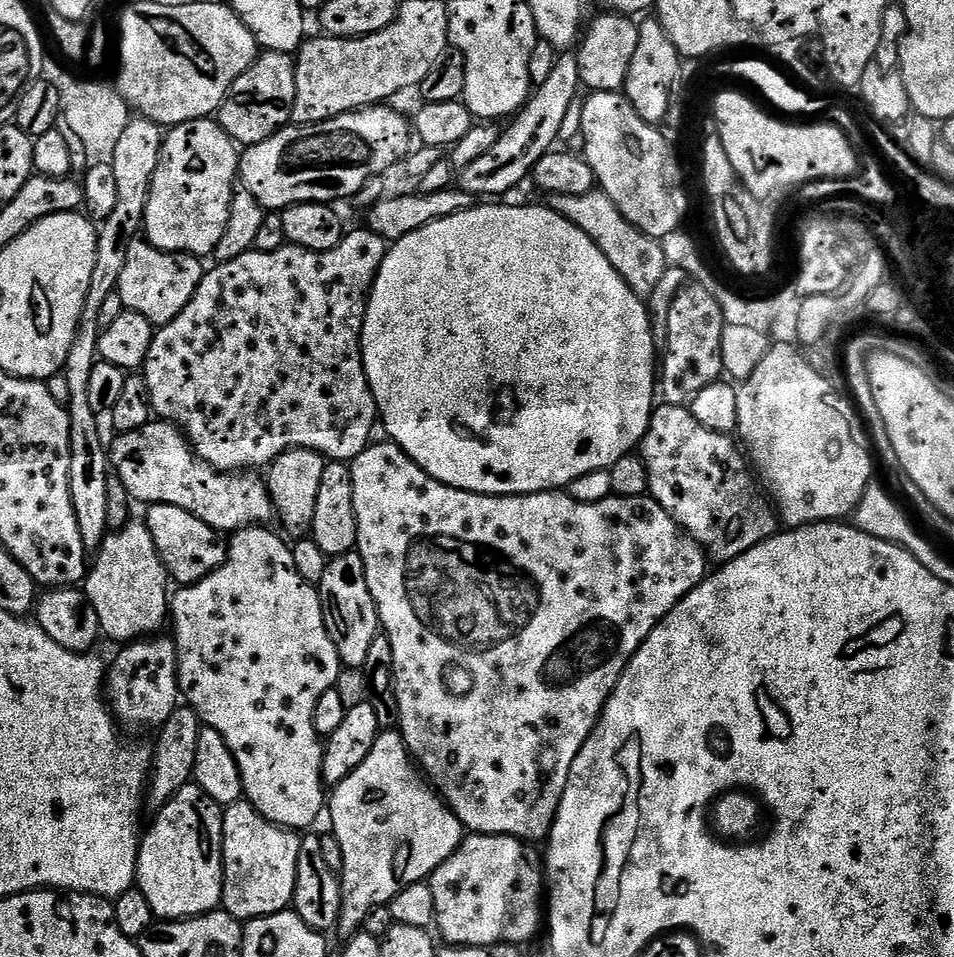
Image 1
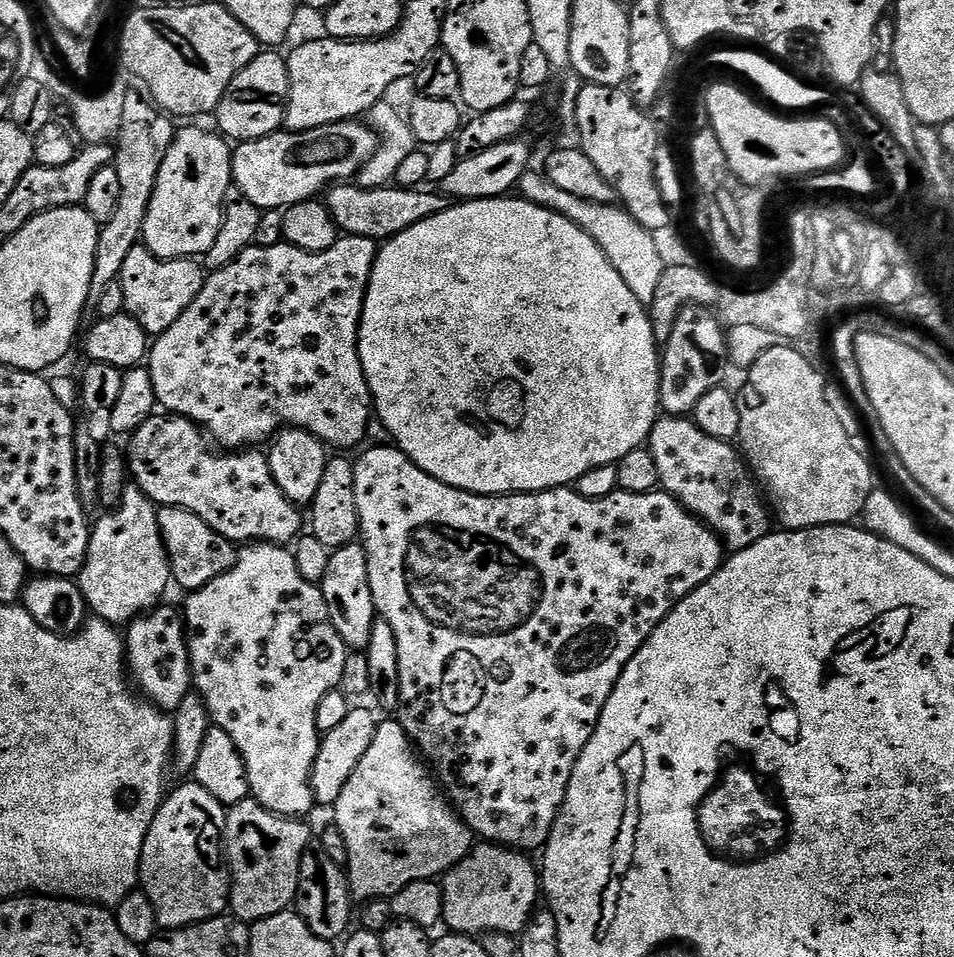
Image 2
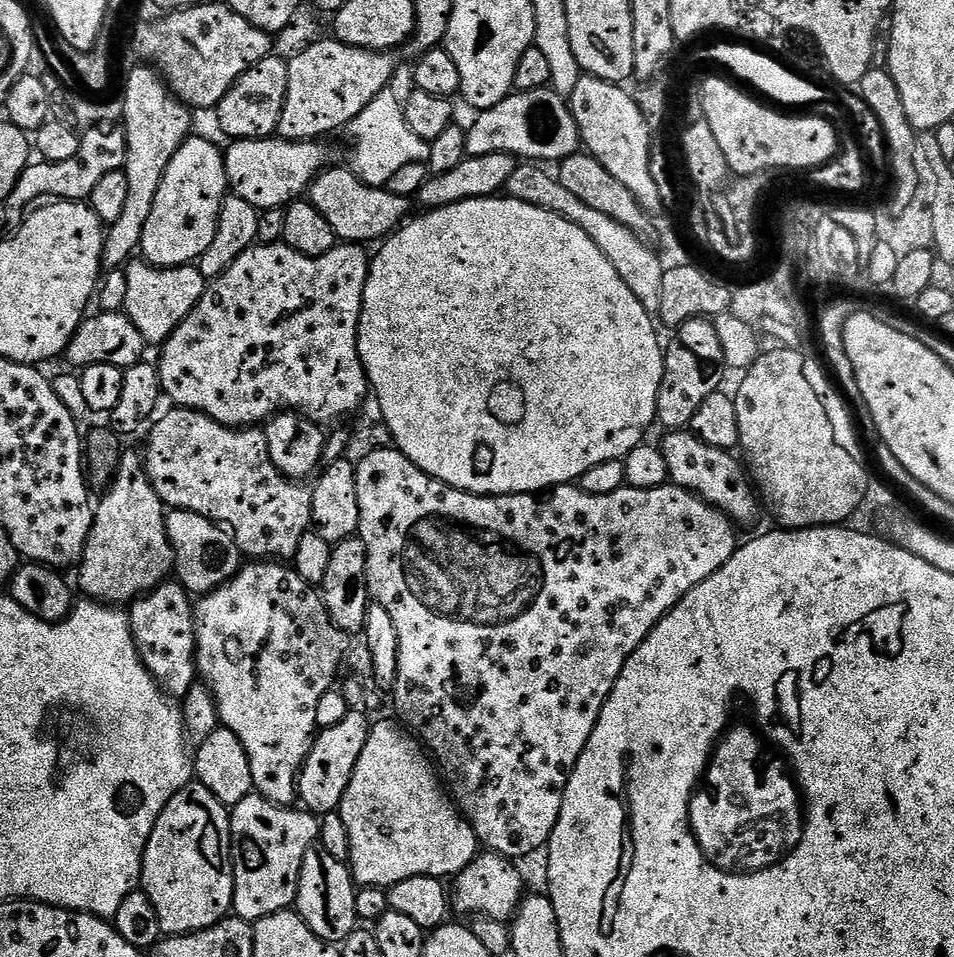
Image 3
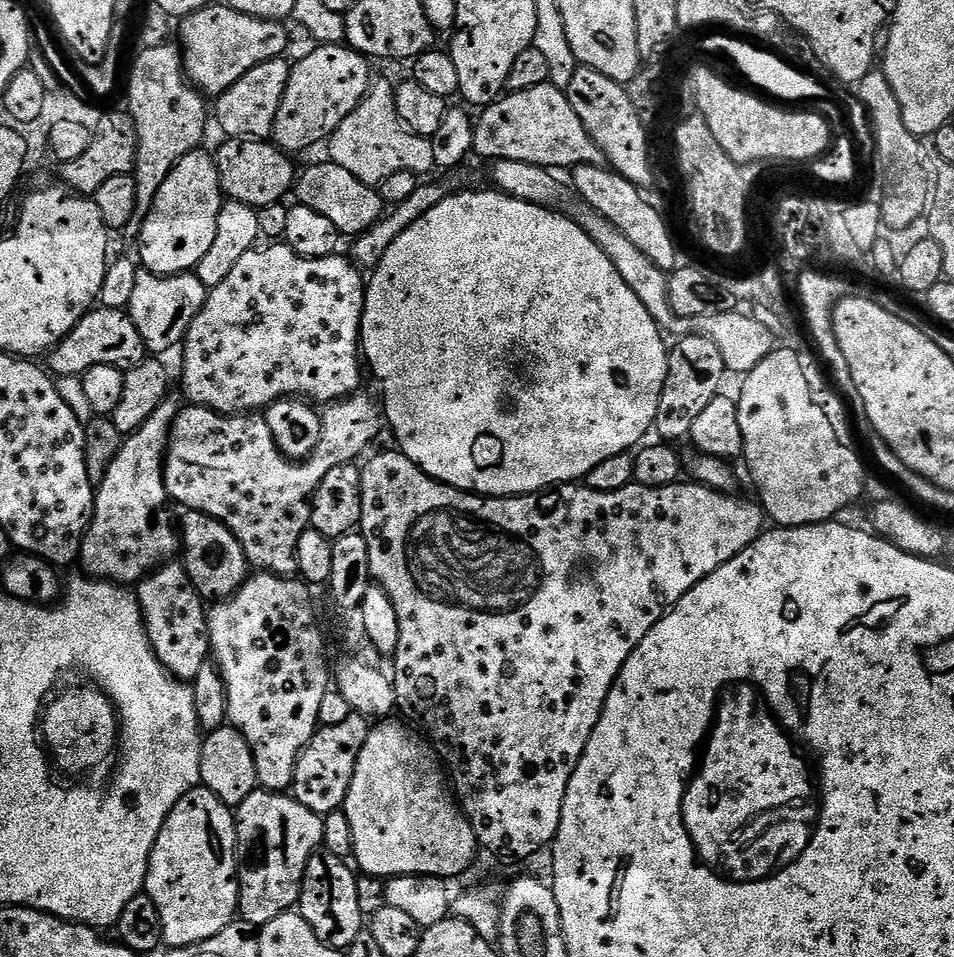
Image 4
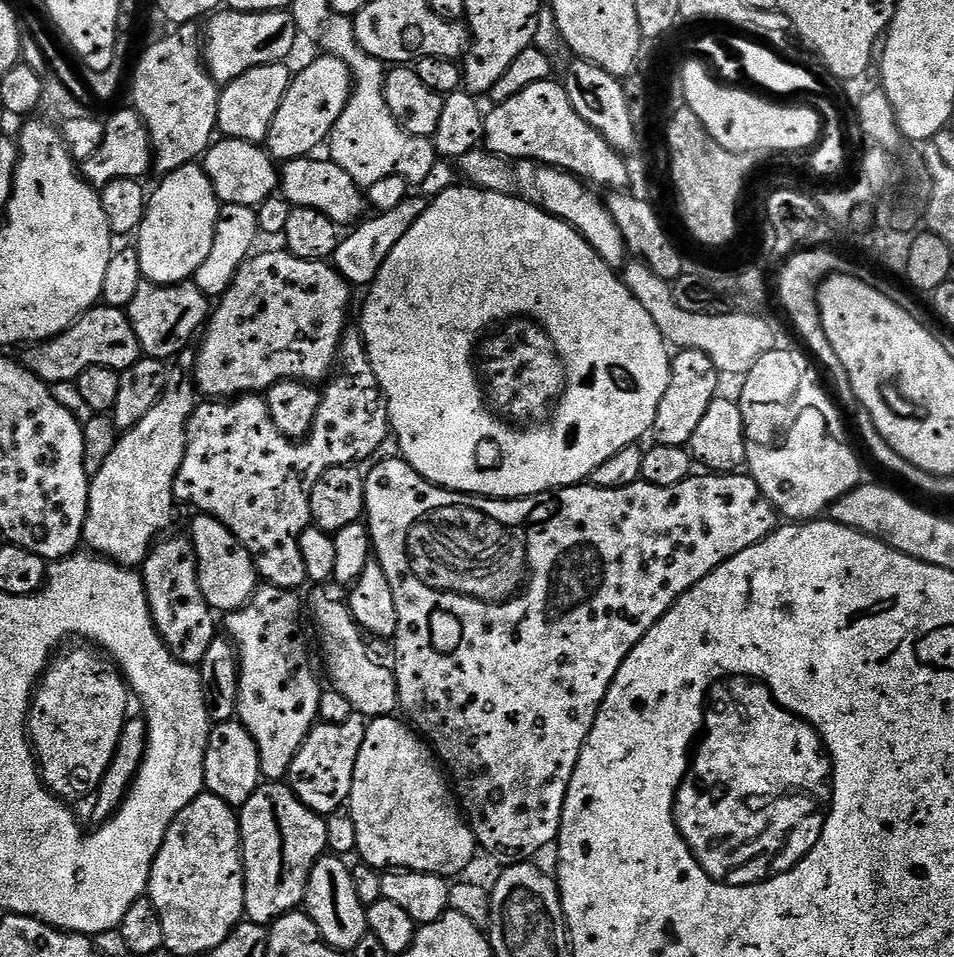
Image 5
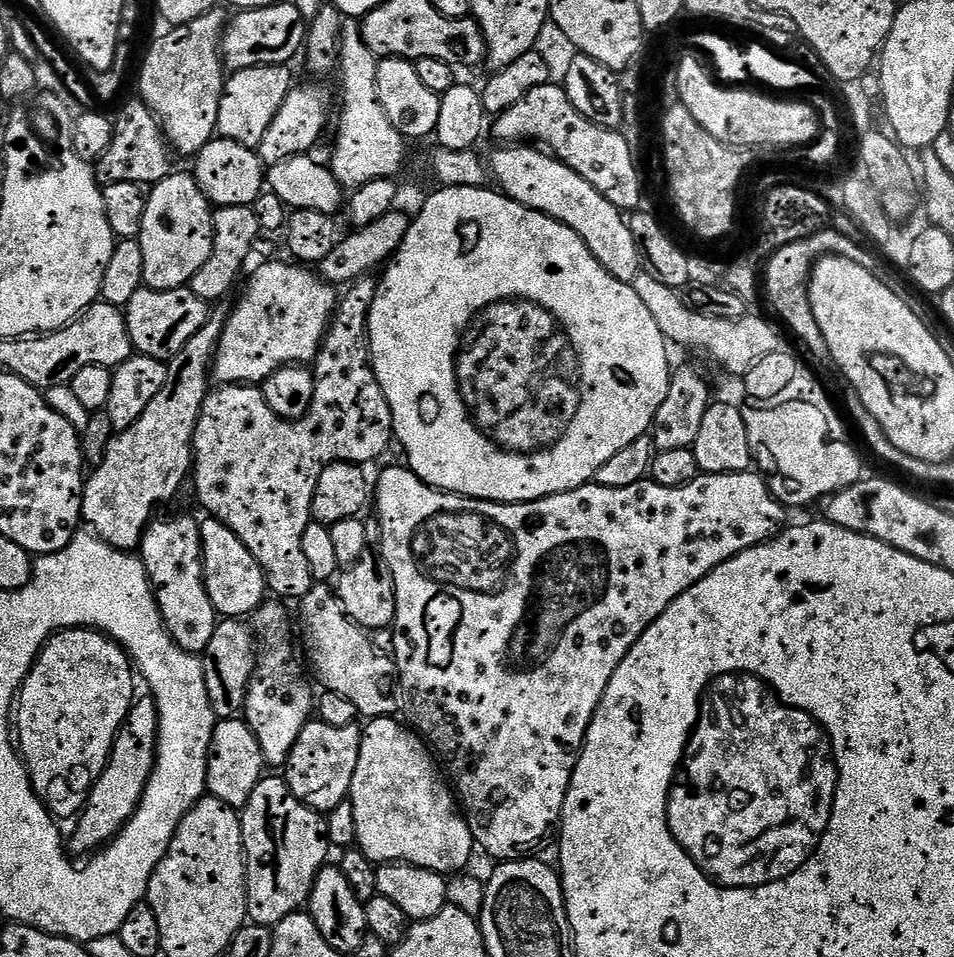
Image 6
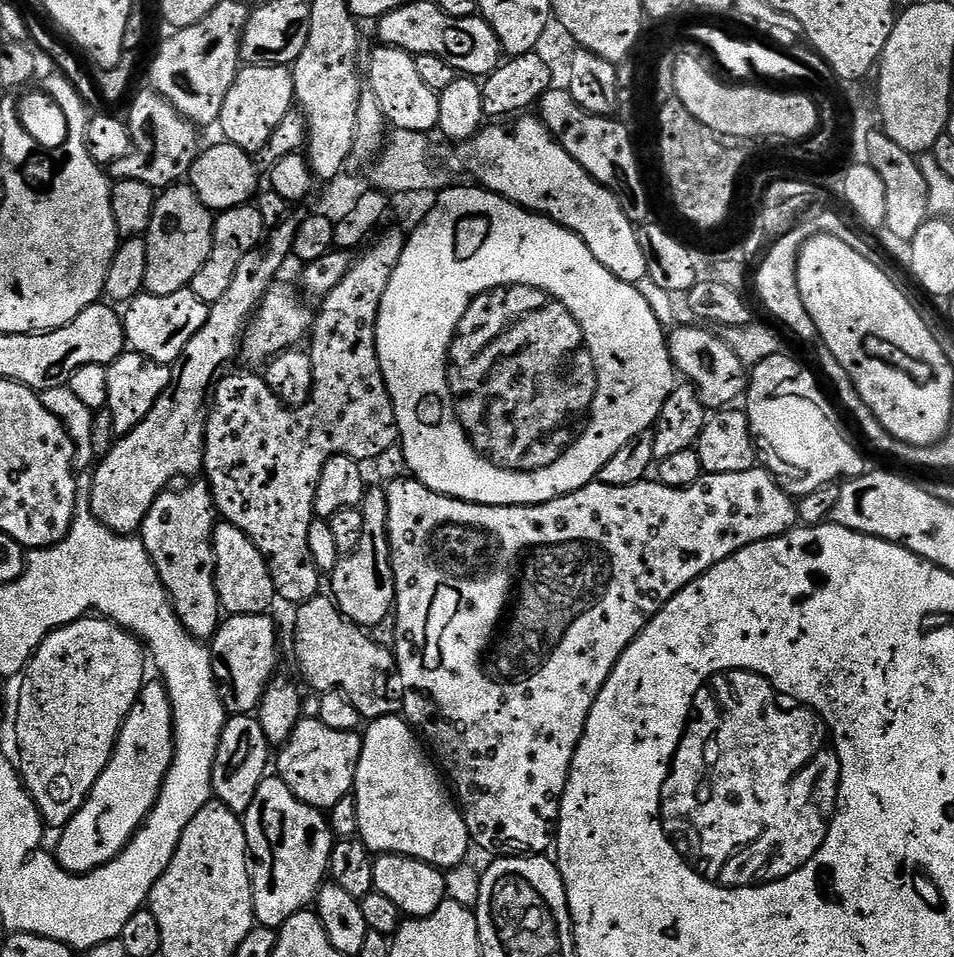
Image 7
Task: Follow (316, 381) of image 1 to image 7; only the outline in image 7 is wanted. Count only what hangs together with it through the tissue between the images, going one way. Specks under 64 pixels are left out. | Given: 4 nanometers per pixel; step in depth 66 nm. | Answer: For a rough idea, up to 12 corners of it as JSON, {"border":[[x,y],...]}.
{"border":[[272,283],[244,329],[239,355],[267,365],[303,345],[309,301]]}

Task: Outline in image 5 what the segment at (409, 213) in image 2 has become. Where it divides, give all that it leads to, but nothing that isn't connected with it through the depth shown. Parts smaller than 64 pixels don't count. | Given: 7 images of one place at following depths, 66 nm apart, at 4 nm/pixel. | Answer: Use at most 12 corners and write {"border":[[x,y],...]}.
{"border":[[329,159],[285,161],[281,193],[337,227],[364,217],[363,189]]}

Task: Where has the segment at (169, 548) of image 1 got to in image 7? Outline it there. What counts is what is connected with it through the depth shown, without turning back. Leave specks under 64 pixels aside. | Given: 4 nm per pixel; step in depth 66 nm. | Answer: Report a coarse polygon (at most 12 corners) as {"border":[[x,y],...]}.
{"border":[[217,523],[216,589],[228,616],[259,616],[278,597],[266,558]]}

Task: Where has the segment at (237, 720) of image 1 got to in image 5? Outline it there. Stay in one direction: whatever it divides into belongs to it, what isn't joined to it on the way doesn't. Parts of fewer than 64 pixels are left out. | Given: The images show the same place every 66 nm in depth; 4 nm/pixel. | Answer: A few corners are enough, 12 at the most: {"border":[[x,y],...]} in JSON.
{"border":[[295,591],[227,613],[238,719],[265,781],[285,779],[320,715]]}

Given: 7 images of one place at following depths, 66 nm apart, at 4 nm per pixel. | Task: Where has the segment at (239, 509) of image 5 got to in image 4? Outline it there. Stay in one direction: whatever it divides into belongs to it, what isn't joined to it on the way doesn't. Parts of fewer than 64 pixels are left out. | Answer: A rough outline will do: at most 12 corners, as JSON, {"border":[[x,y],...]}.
{"border":[[181,407],[169,501],[225,524],[253,569],[295,577],[312,496],[376,444],[382,412],[323,409],[308,459],[263,415]]}

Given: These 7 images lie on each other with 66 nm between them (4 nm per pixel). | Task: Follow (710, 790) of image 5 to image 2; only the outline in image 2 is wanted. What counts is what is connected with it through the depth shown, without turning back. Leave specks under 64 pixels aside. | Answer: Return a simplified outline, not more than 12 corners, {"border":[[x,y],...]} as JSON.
{"border":[[727,769],[700,804],[717,856],[751,862],[790,832],[757,773]]}

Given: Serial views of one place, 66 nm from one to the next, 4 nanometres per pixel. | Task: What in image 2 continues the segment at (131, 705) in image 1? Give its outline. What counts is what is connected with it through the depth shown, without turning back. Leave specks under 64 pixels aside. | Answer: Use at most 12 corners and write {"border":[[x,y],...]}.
{"border":[[181,609],[127,625],[126,671],[175,714],[193,691]]}

